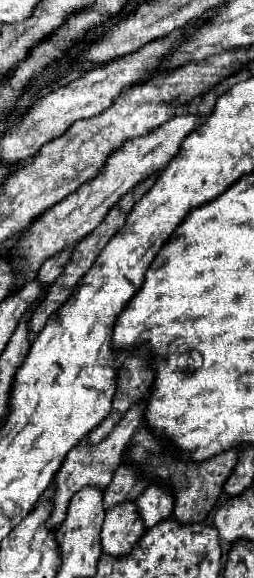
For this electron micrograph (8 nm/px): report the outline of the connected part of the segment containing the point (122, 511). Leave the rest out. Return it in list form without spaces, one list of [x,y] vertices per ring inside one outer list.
[[[126,502],[126,506],[114,506],[114,510],[106,512],[100,540],[102,552],[114,558],[130,554],[134,544],[144,534],[142,520],[138,520],[136,504]]]

